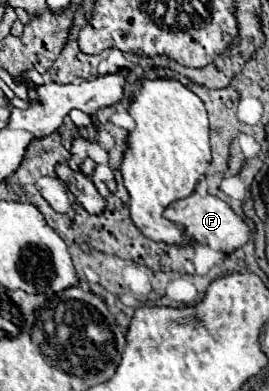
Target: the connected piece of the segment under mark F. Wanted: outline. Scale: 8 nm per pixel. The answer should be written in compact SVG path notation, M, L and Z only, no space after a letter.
M194 192L188 198L176 200L168 210L166 210L166 218L172 220L174 224L180 224L186 228L188 236L192 236L198 244L210 246L214 250L222 250L226 254L238 250L240 246L244 246L250 240L250 226L246 224L244 216L236 214L224 200L208 194L208 196L200 196L198 192Z

